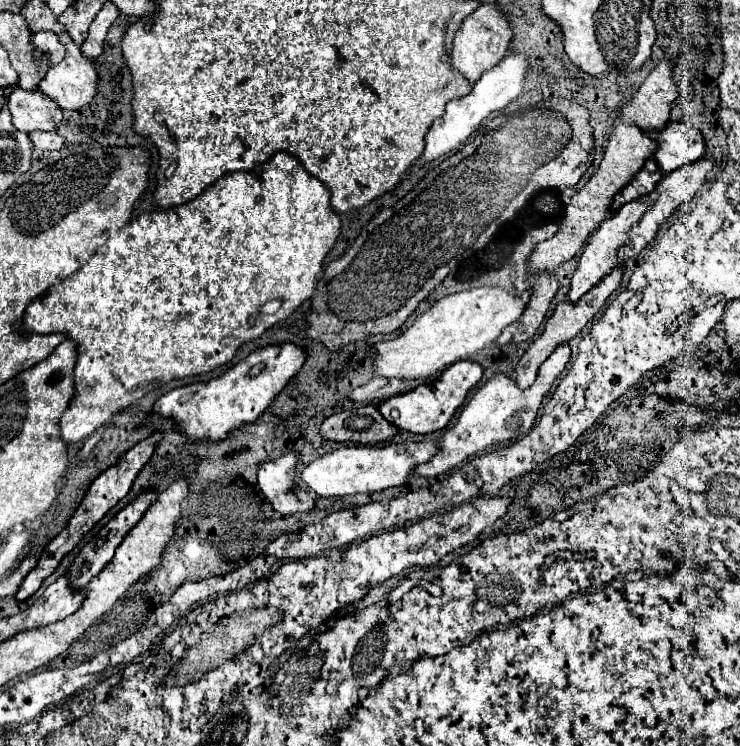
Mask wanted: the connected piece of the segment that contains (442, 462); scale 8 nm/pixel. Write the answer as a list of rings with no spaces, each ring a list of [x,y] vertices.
[[[568,344],[558,346],[558,350],[554,350],[552,356],[540,366],[538,378],[528,390],[516,388],[514,380],[504,374],[496,374],[494,378],[490,378],[486,384],[482,384],[472,394],[470,402],[462,408],[456,424],[436,440],[436,444],[438,444],[436,456],[432,456],[432,460],[428,460],[424,464],[418,464],[414,468],[414,474],[438,476],[442,472],[450,472],[454,466],[458,466],[460,462],[464,462],[470,456],[482,454],[486,448],[494,448],[494,446],[514,442],[514,440],[526,436],[534,426],[534,420],[538,416],[538,408],[540,408],[544,396],[552,388],[554,380],[564,372],[568,360],[570,360]]]

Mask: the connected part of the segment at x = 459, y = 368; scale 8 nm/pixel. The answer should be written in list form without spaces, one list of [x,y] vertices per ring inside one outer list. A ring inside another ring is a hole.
[[[460,360],[452,366],[448,366],[432,384],[422,384],[422,386],[416,386],[414,390],[406,392],[406,394],[392,396],[392,398],[380,402],[378,410],[398,430],[406,430],[406,432],[414,432],[414,434],[430,434],[430,432],[442,430],[452,420],[456,408],[464,402],[466,394],[470,392],[472,386],[478,384],[480,378],[482,378],[482,366],[480,364],[470,362],[470,360]],[[392,408],[396,408],[400,412],[400,416],[396,420],[390,416]]]

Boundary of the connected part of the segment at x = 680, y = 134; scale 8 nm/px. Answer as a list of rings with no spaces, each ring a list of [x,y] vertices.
[[[668,122],[664,130],[652,132],[650,138],[658,142],[654,160],[662,172],[692,164],[706,152],[702,134],[684,122]]]

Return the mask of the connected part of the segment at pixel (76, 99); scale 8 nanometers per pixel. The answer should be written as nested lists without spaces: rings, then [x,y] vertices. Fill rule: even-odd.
[[[66,32],[58,34],[59,41],[66,48],[66,56],[54,66],[54,74],[46,74],[40,82],[40,90],[48,94],[60,108],[80,110],[90,104],[98,92],[98,70],[76,46]]]

